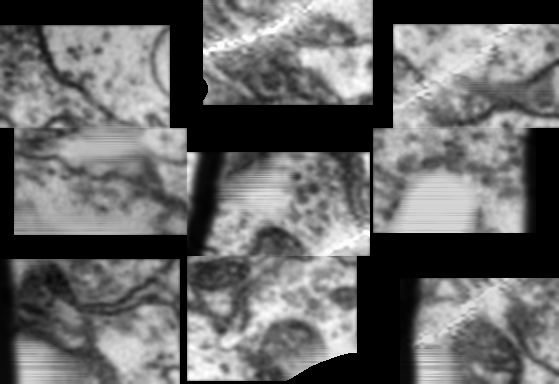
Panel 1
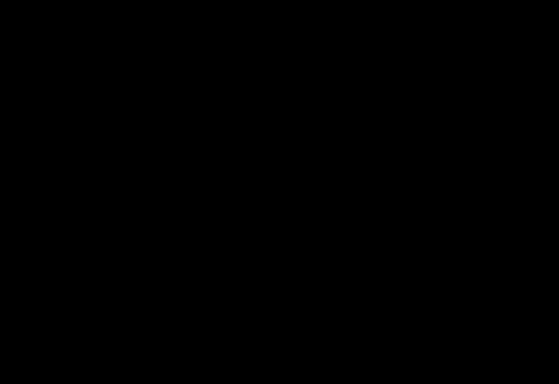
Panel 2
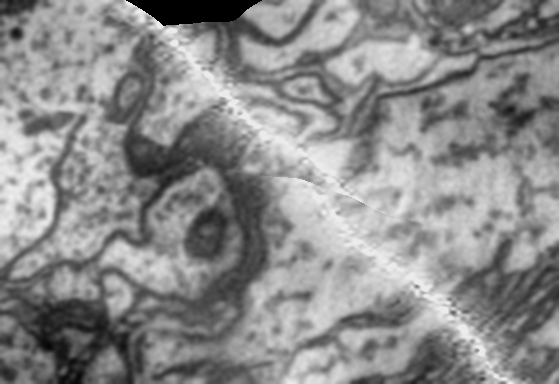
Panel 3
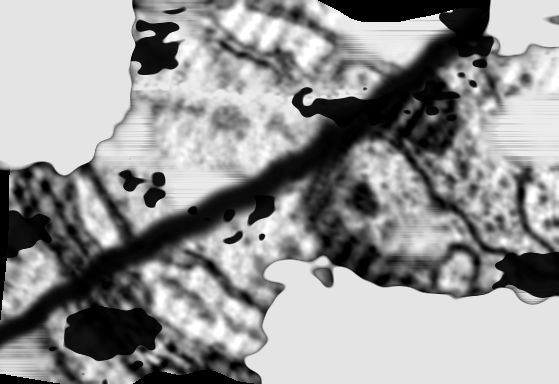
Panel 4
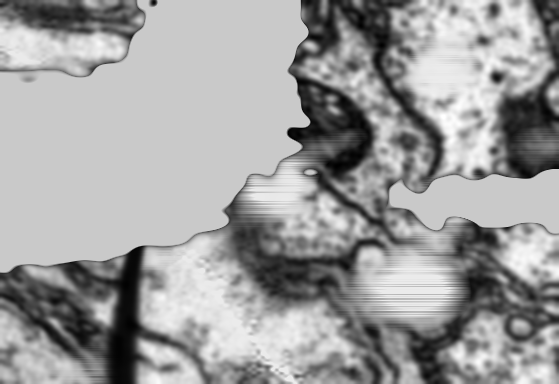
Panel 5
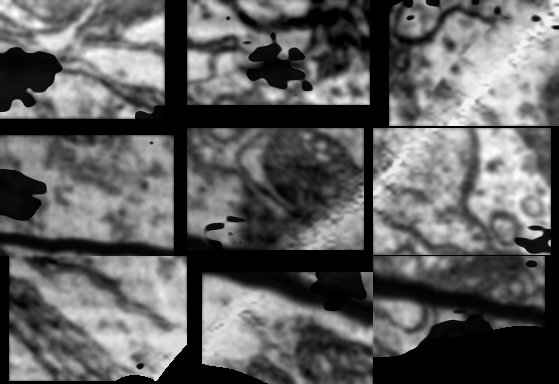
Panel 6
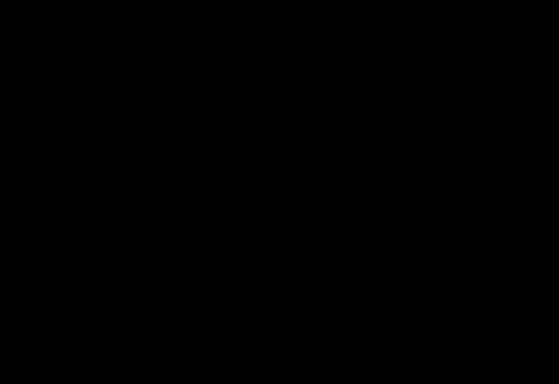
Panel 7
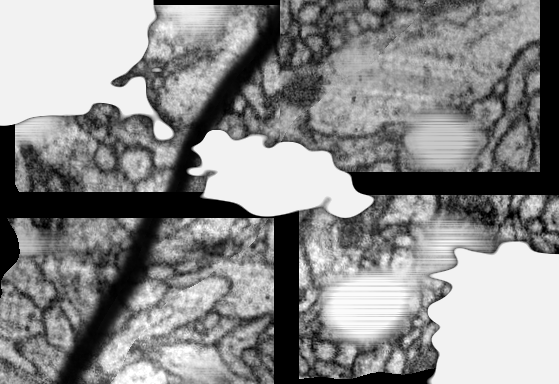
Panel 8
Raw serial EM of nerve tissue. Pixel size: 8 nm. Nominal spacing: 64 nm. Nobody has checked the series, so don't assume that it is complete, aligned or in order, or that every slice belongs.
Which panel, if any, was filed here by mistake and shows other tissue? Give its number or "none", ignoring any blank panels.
8

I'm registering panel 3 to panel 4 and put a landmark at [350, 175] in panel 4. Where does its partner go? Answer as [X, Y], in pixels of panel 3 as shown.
[216, 217]

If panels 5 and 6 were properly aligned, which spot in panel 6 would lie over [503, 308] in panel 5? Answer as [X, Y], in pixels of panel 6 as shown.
[522, 294]

